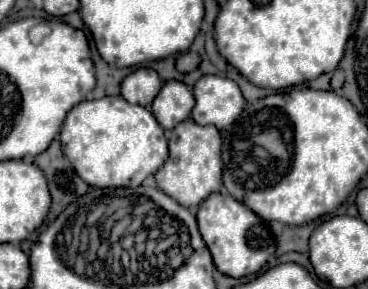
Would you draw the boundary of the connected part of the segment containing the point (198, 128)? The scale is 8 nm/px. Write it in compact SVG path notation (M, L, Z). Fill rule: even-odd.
M191 119L179 123L171 131L169 139L169 159L155 173L155 181L161 191L177 199L183 207L199 205L211 193L221 189L221 135L213 125L197 125Z

